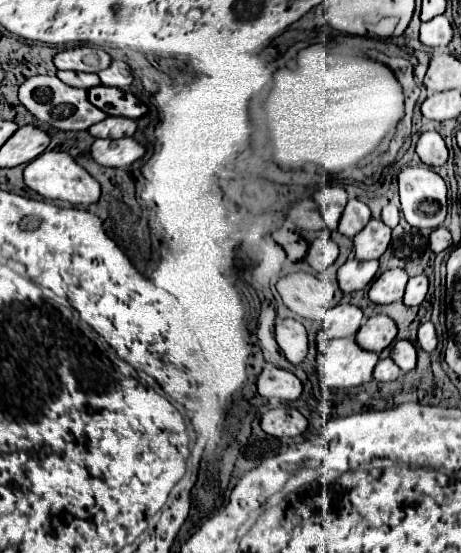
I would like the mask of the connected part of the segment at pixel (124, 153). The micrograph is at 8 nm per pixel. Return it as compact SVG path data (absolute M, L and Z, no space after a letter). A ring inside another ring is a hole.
M133 138L119 140L95 140L91 146L91 156L101 166L129 166L145 154L145 148Z

